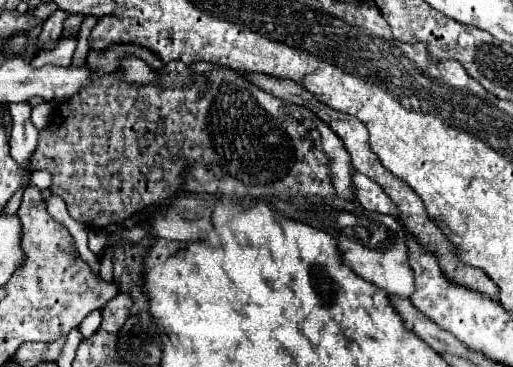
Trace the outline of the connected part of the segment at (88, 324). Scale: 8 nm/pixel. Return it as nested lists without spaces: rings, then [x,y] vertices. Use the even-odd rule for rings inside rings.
[[[92,312],[88,318],[84,318],[84,320],[80,322],[78,330],[80,330],[82,338],[88,338],[88,336],[92,336],[92,334],[96,332],[98,326],[100,326],[100,312]]]

